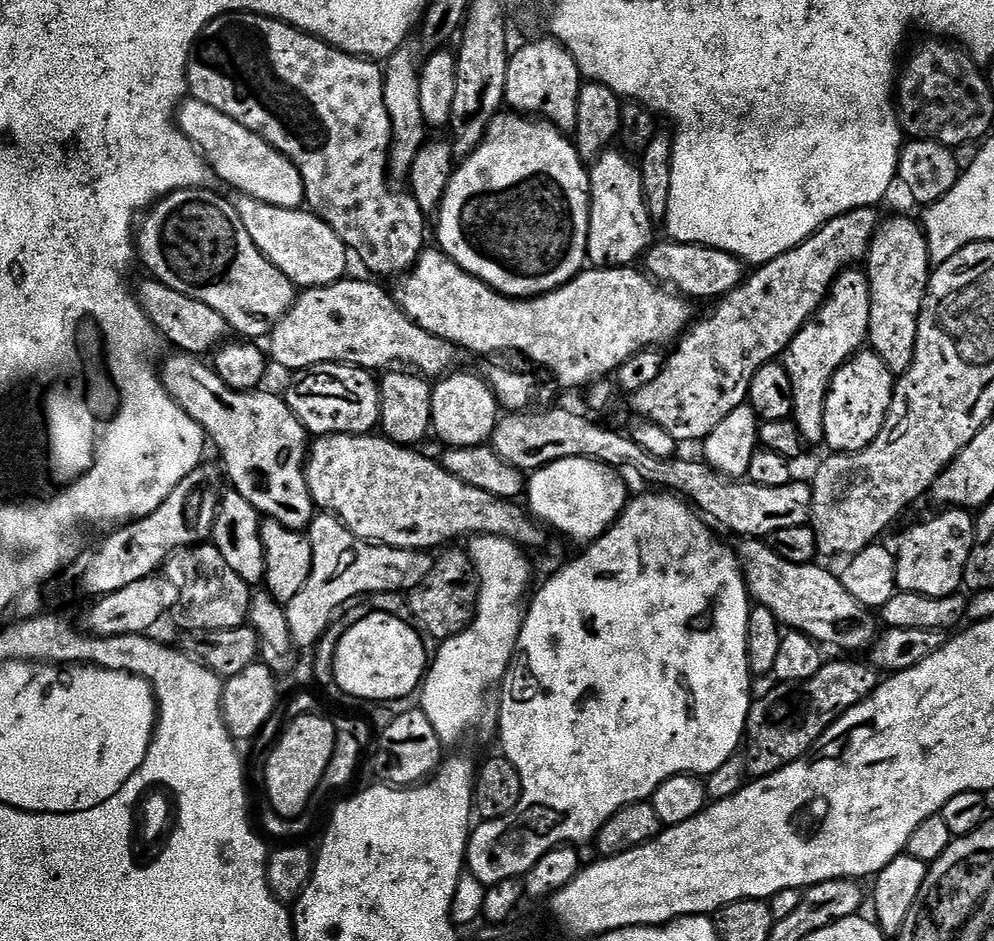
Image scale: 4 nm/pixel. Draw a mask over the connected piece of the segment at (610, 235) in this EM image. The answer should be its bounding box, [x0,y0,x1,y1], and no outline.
[587,150,654,268]

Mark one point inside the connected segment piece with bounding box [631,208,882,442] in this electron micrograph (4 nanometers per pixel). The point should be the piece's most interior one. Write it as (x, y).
(716, 359)

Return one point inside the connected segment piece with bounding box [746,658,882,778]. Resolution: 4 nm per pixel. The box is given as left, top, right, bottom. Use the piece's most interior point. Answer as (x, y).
(784, 725)

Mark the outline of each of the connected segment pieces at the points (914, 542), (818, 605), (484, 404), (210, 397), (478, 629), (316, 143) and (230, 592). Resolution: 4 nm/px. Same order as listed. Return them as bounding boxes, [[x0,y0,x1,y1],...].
[[895,508,976,596],[738,538,877,654],[432,370,502,448],[162,354,318,530],[419,536,532,745],[188,12,430,278],[180,542,253,632]]

